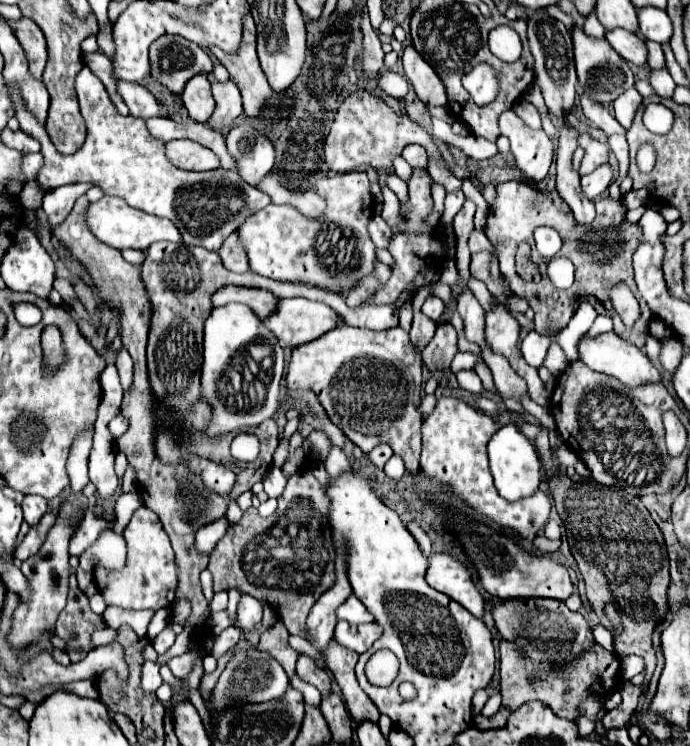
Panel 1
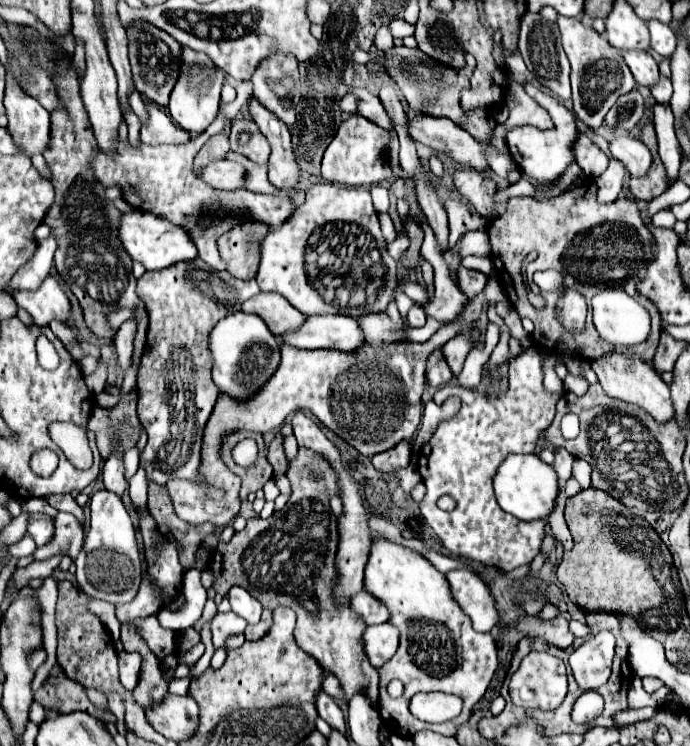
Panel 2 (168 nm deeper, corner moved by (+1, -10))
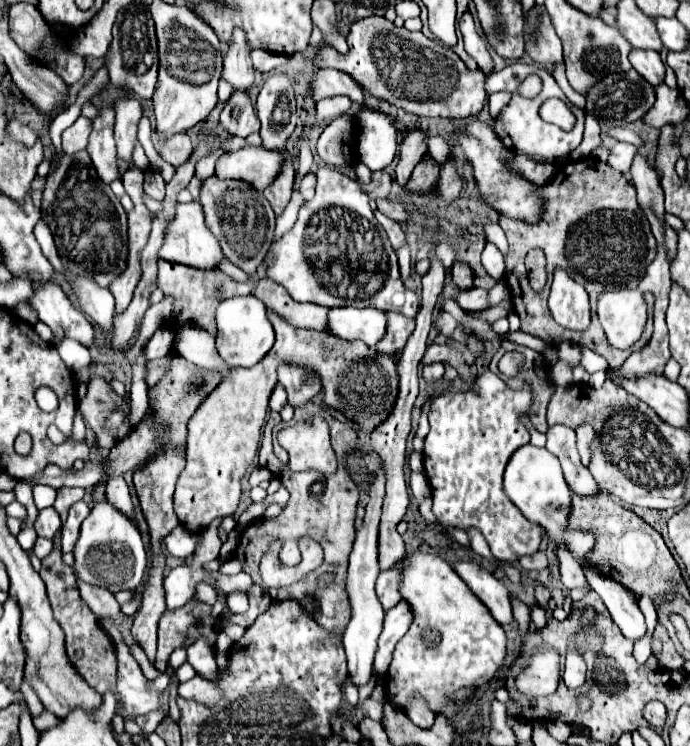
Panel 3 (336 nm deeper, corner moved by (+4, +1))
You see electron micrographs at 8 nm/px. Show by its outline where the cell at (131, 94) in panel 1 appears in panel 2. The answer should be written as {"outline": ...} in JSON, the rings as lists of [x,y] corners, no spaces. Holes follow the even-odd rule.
{"outline":[[[147,101],[147,123],[143,123],[143,127],[141,127],[141,141],[143,143],[179,145],[179,143],[187,143],[189,139],[191,139],[191,135],[187,131],[183,131],[181,127],[177,127],[171,121],[167,111],[163,111],[155,103]]]}

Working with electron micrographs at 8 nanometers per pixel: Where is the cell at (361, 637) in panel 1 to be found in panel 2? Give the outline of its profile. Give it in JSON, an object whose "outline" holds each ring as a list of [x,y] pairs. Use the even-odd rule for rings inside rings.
{"outline":[[[389,623],[367,627],[363,631],[363,645],[371,665],[379,667],[379,663],[385,663],[387,659],[391,659],[391,655],[395,655],[399,645],[399,633]]]}

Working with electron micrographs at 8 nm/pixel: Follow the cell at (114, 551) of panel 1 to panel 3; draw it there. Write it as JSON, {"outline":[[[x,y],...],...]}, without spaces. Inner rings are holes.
{"outline":[[[98,500],[90,516],[84,520],[80,540],[74,548],[74,558],[76,570],[84,582],[106,588],[112,594],[120,590],[136,590],[142,584],[148,566],[148,556],[140,532],[118,508],[112,508],[112,504],[106,500]]]}

